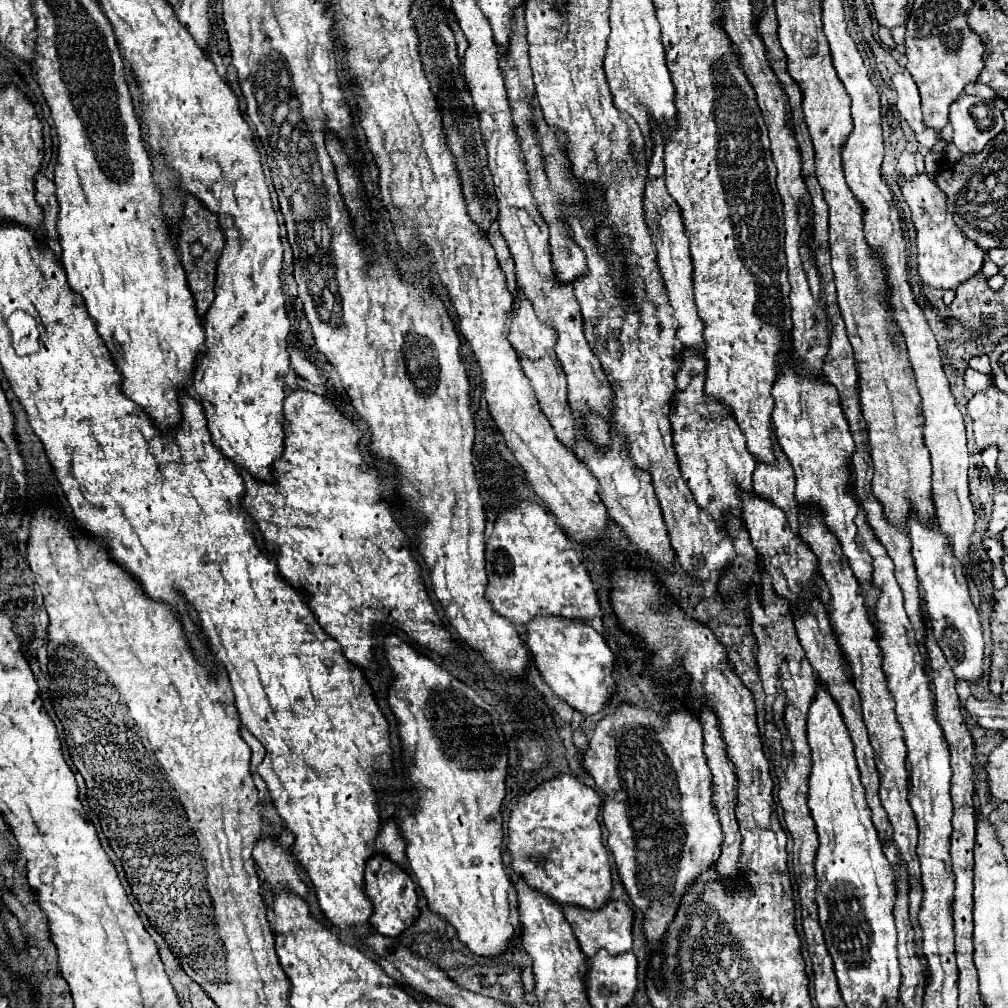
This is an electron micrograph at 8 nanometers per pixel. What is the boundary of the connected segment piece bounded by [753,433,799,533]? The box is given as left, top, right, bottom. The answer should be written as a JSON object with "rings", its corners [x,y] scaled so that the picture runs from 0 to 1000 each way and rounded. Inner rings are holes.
{"rings":[[[765,430],[767,447],[769,447],[769,459],[759,461],[751,459],[747,469],[747,487],[763,497],[767,497],[773,505],[779,507],[781,517],[785,519],[785,525],[793,529],[793,517],[791,517],[791,497],[789,497],[789,471],[785,461],[781,459],[781,453],[777,451],[769,432]]]}

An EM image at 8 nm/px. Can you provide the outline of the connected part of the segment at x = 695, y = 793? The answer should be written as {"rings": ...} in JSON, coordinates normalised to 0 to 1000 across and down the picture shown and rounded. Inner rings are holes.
{"rings":[[[618,697],[610,707],[598,711],[580,745],[580,763],[590,773],[592,781],[600,789],[598,814],[604,822],[604,842],[608,844],[614,870],[620,878],[628,898],[638,904],[638,924],[644,939],[656,936],[660,922],[672,906],[674,892],[680,886],[688,868],[695,868],[701,860],[711,856],[715,844],[715,816],[707,799],[707,769],[697,747],[697,725],[688,707],[672,699],[674,703],[662,713],[644,705]]]}

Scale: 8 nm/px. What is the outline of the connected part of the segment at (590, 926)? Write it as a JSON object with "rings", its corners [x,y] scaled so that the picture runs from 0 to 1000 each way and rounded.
{"rings":[[[604,894],[602,900],[596,904],[584,904],[584,902],[561,898],[559,906],[563,908],[563,914],[566,916],[566,920],[570,924],[574,939],[582,949],[588,949],[594,941],[602,941],[606,947],[618,947],[618,945],[626,943],[630,908],[628,908],[628,902],[624,902],[618,894]]]}

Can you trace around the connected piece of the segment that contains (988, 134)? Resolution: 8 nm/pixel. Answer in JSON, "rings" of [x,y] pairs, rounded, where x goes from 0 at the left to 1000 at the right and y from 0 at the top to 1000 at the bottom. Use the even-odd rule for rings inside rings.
{"rings":[[[957,92],[953,94],[953,98],[949,98],[949,102],[945,102],[941,118],[943,118],[943,124],[947,128],[945,142],[949,144],[949,148],[953,152],[959,152],[959,154],[975,150],[977,144],[997,128],[995,112],[991,108],[987,108],[977,98],[957,94]],[[973,102],[983,106],[983,116],[977,118],[975,122],[971,118],[967,118],[967,114],[963,112],[965,106],[973,104]]]}

